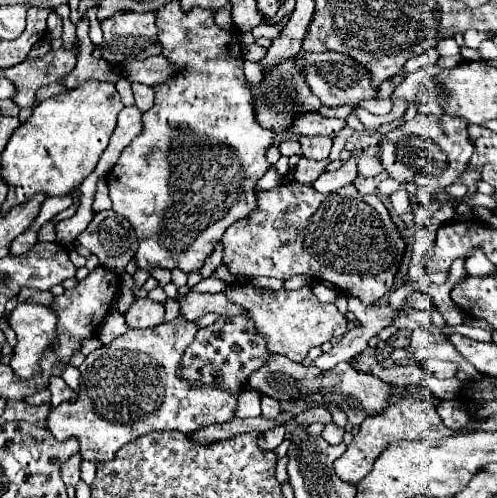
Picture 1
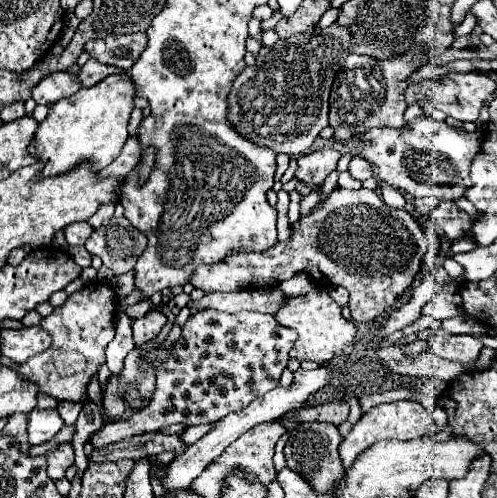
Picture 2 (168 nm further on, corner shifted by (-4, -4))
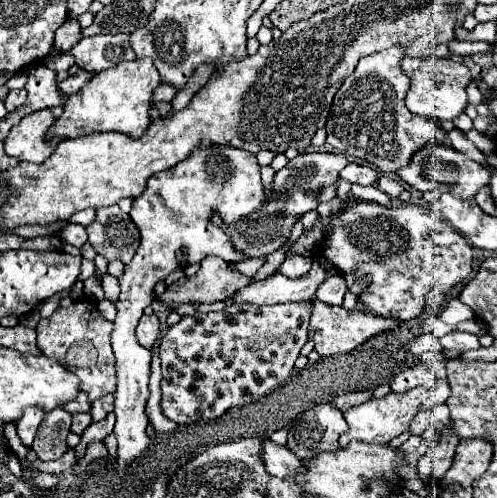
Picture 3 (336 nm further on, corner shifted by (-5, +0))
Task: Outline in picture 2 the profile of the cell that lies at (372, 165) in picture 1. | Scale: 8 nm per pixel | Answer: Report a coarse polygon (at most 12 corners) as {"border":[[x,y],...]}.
{"border":[[359,156],[351,158],[347,170],[361,182],[373,176],[373,166]]}

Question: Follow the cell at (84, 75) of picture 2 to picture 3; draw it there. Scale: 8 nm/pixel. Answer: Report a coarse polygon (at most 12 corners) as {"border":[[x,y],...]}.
{"border":[[78,68],[76,74],[60,82],[62,94],[78,92],[92,80],[94,72]]}

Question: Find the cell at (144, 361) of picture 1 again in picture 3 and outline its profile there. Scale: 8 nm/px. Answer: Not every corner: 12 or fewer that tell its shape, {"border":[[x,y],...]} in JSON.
{"border":[[30,406],[16,422],[24,446],[32,446],[46,410]]}

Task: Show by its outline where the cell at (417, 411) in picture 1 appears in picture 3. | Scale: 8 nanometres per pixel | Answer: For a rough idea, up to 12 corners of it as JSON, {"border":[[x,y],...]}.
{"border":[[424,388],[390,392],[344,412],[352,440],[388,444],[416,412],[434,406]]}

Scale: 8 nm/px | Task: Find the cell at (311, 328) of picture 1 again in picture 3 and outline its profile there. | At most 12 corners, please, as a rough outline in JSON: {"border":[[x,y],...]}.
{"border":[[312,298],[310,334],[320,356],[350,352],[392,330],[394,318]]}

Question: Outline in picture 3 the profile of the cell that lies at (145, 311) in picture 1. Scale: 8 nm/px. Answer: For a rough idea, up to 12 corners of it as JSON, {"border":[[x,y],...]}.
{"border":[[156,314],[140,318],[136,338],[144,348],[154,344],[160,332]]}

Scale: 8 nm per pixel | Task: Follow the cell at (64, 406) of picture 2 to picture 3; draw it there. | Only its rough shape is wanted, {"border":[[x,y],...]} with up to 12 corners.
{"border":[[88,412],[72,414],[72,432],[82,434],[92,422]]}

